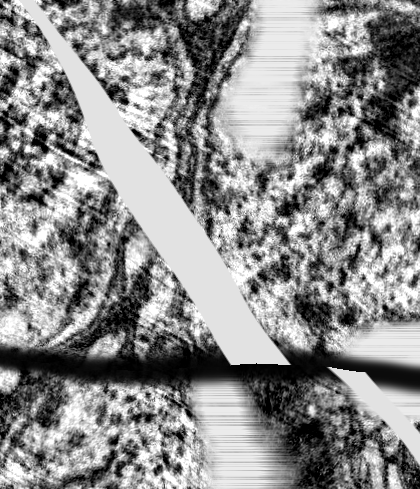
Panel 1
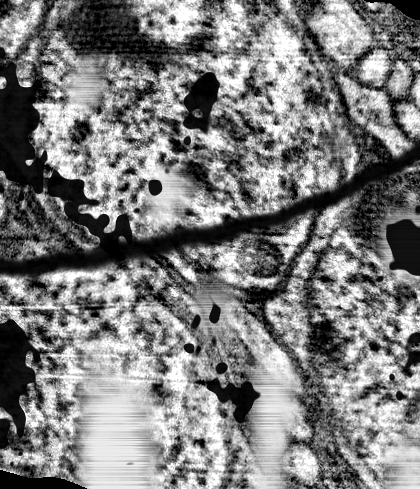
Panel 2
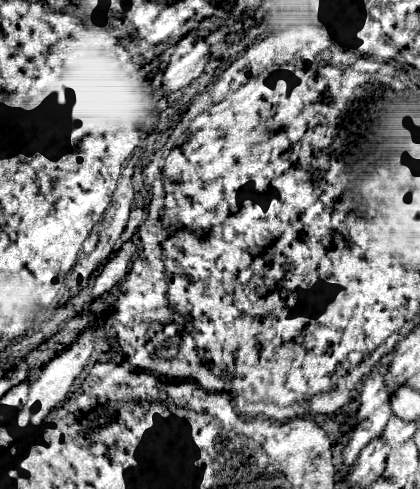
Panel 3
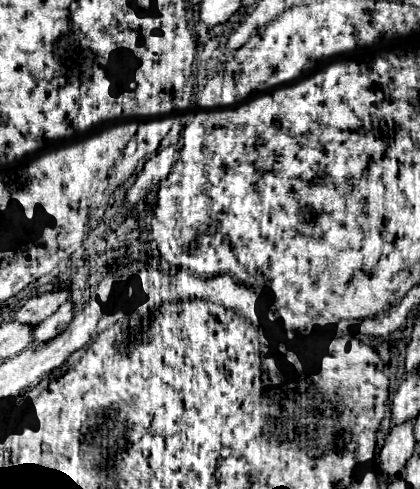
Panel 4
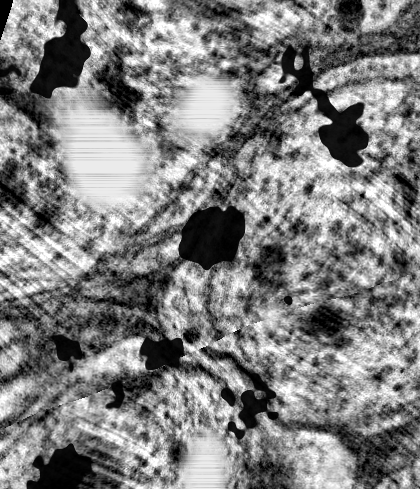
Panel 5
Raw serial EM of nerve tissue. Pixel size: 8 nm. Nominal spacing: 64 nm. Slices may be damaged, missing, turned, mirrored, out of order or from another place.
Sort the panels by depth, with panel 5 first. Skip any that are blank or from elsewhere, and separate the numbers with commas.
5, 4, 3, 2, 1

